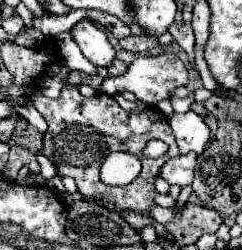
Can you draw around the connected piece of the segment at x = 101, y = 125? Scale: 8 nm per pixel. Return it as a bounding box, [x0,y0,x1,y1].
[34,86,180,220]

